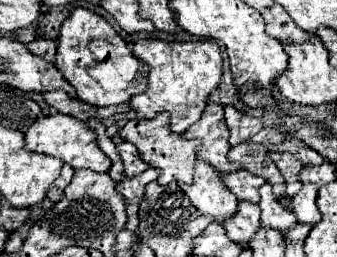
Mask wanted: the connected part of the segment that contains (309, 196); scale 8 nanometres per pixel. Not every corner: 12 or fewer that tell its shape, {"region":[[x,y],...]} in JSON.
{"region":[[302,186],[282,204],[300,224],[314,226],[320,220],[316,206],[318,188]]}

